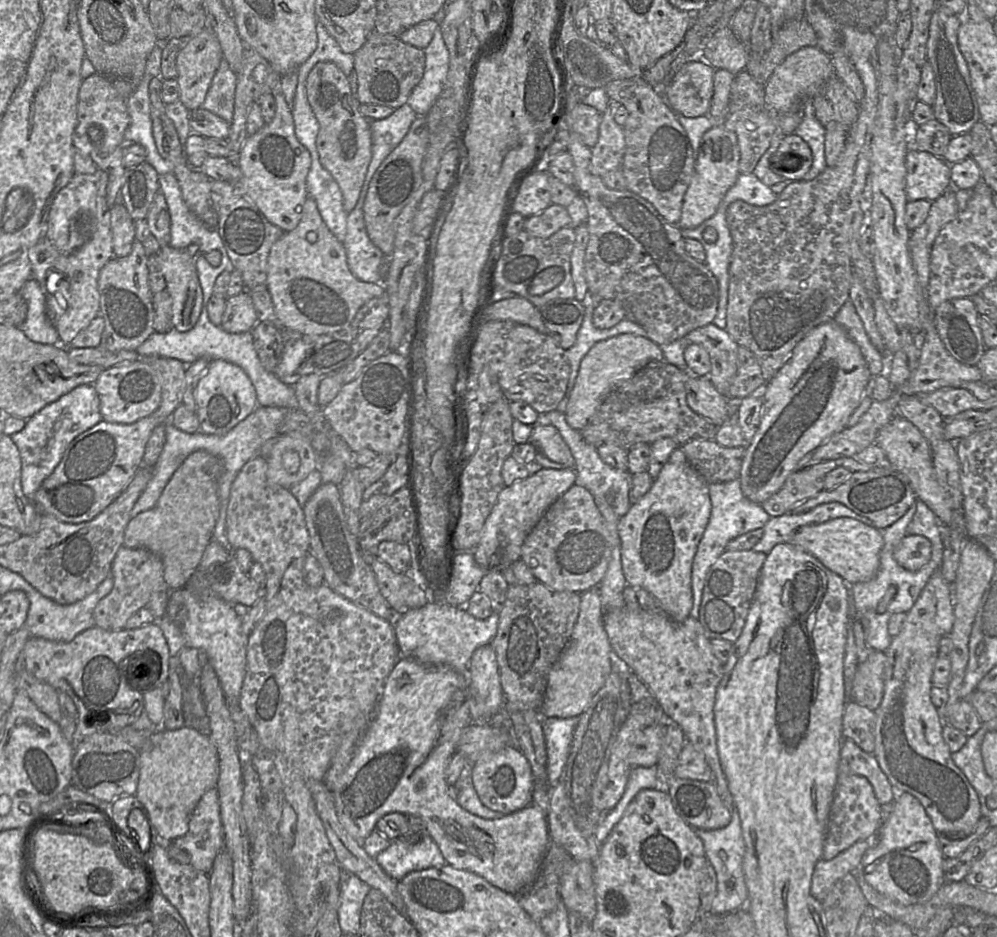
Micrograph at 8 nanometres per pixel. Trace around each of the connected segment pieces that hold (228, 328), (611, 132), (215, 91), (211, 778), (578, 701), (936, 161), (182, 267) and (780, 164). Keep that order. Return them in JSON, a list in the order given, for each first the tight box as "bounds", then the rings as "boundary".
[{"bounds":[221,291,258,333],"boundary":[[[247,291],[227,298],[221,327],[228,333],[243,333],[252,331],[258,318],[252,299]]]},{"bounds":[590,107,625,178],"boundary":[[[609,107],[601,114],[599,137],[591,148],[590,171],[602,178],[608,172],[621,169],[625,153],[625,136],[623,127],[619,126]]]},{"bounds":[201,58,237,124],"boundary":[[[223,58],[201,108],[231,124],[234,114],[236,86],[237,76]]]},{"bounds":[135,726,219,840],"boundary":[[[183,726],[176,730],[157,728],[150,736],[148,745],[140,751],[140,773],[135,797],[147,810],[149,820],[165,840],[175,840],[188,831],[189,820],[201,797],[210,789],[217,788],[219,761],[216,747],[209,735]]]},{"bounds":[538,589,614,718],"boundary":[[[591,589],[583,592],[569,641],[547,676],[544,698],[538,710],[542,718],[579,716],[604,685],[612,670],[614,653],[603,627],[603,616],[598,592]]]},{"bounds":[905,148,951,201],"boundary":[[[910,148],[905,158],[908,201],[935,201],[951,184],[951,165],[942,157]]]},{"bounds":[158,247,203,332],"boundary":[[[160,247],[158,262],[172,299],[172,324],[179,332],[191,330],[202,310],[203,294],[196,262],[187,249]]]},{"bounds":[770,134,812,182],"boundary":[[[796,134],[785,135],[770,158],[770,169],[790,182],[802,181],[812,165],[808,144]]]}]

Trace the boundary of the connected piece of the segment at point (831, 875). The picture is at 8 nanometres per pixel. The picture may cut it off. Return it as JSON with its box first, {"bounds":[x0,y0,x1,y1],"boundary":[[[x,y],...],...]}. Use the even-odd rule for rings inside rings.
{"bounds":[810,840,872,902],"boundary":[[[872,840],[858,841],[831,860],[818,860],[811,877],[810,893],[813,898],[822,902],[837,880],[856,872],[871,844]]]}

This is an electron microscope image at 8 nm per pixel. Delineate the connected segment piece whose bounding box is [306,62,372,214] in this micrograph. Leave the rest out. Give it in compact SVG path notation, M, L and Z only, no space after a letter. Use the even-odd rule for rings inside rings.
M319 62L312 68L306 79L306 94L319 123L316 147L320 163L337 182L349 214L357 204L372 159L370 120L360 113L348 77L332 62Z

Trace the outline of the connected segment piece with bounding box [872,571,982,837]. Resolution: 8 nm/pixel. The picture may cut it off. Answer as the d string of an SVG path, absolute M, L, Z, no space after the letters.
M938 571L932 575L912 608L906 613L900 632L892 637L887 650L885 682L882 701L875 710L873 755L896 792L908 792L924 807L938 834L967 837L974 832L980 819L980 802L974 788L951 759L949 747L943 739L943 720L931 701L930 693L935 662L939 657L940 640L949 635L954 623L954 592Z

